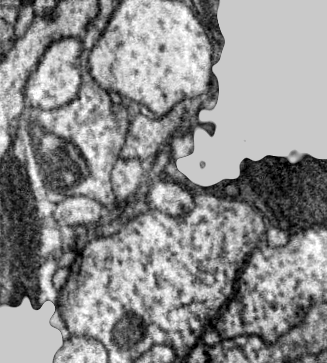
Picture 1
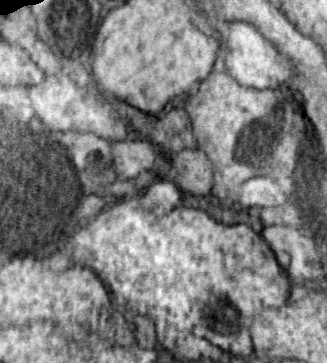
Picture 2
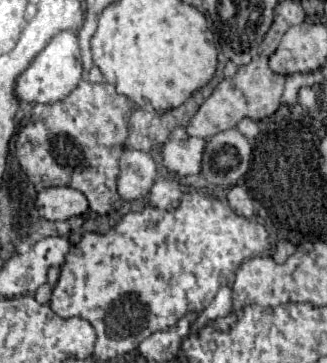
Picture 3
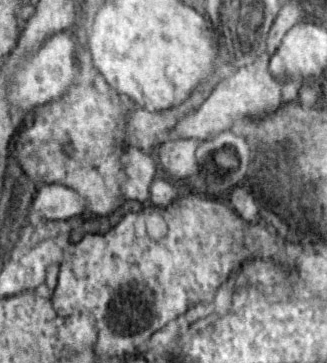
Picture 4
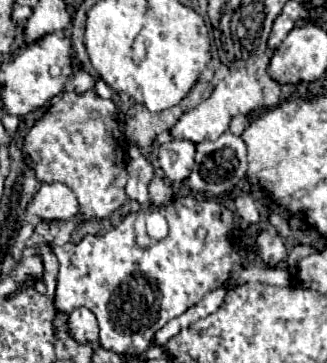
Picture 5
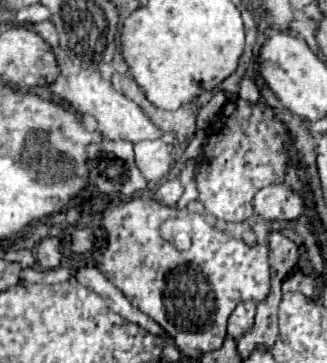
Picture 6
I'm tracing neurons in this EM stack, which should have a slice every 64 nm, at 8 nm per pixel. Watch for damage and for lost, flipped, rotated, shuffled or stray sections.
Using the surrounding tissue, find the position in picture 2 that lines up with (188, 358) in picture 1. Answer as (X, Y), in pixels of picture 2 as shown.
(173, 359)

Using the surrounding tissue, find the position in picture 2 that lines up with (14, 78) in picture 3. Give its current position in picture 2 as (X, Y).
(299, 62)

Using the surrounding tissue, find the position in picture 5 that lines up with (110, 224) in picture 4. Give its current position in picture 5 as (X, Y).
(110, 224)

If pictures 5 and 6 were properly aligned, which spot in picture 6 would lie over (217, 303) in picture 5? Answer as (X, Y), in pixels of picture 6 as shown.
(109, 303)

